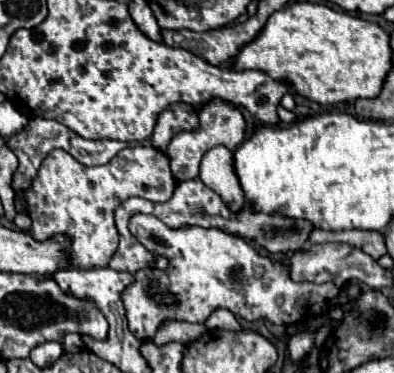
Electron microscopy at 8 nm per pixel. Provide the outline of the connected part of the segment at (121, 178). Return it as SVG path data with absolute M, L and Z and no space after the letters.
M132 146L132 148L118 152L108 164L94 166L94 168L80 164L76 158L72 158L64 150L52 150L44 158L44 162L38 170L38 176L32 180L30 188L18 190L16 194L26 204L26 212L32 220L30 234L34 234L34 238L50 238L50 234L66 234L66 236L74 238L72 262L76 266L104 268L106 262L110 260L110 256L114 254L114 250L118 248L118 232L114 226L116 206L120 206L130 196L140 196L140 198L146 198L150 202L168 202L172 198L174 190L176 190L176 180L174 180L174 174L170 170L170 158L154 146Z

